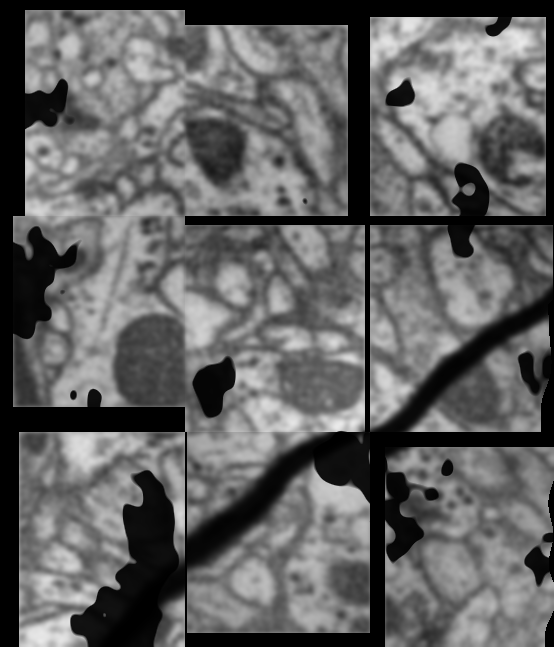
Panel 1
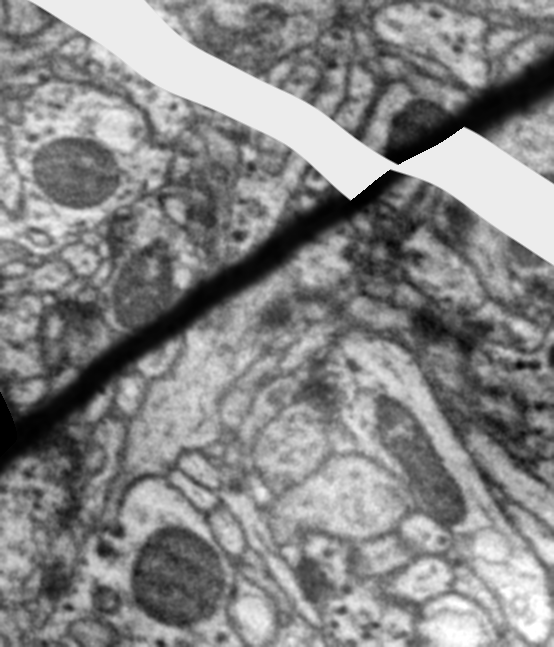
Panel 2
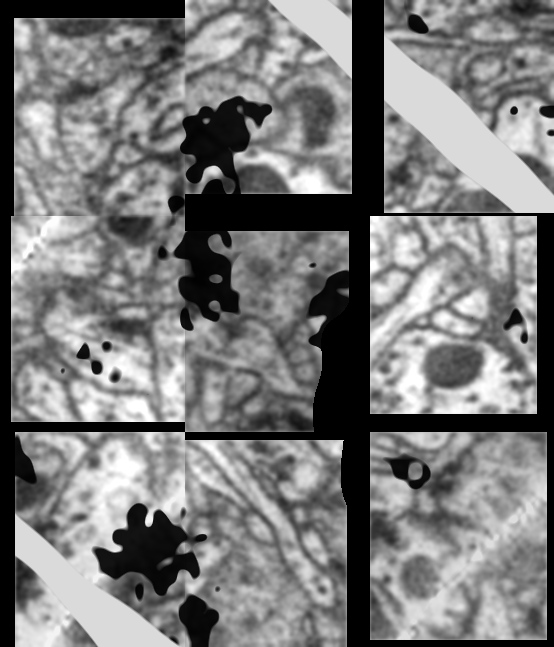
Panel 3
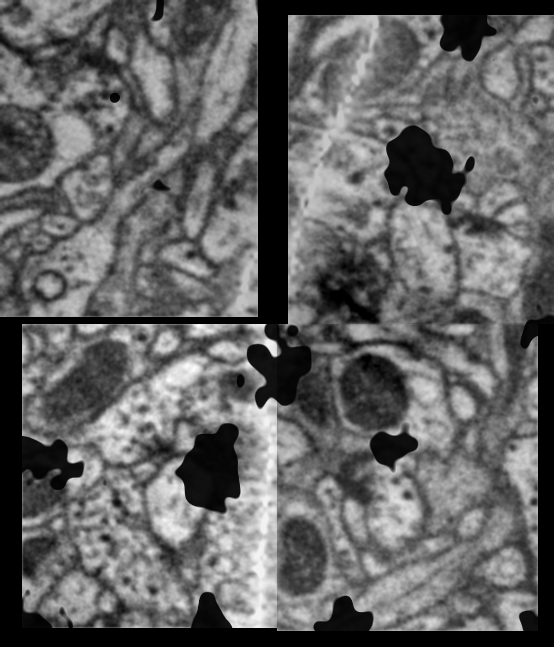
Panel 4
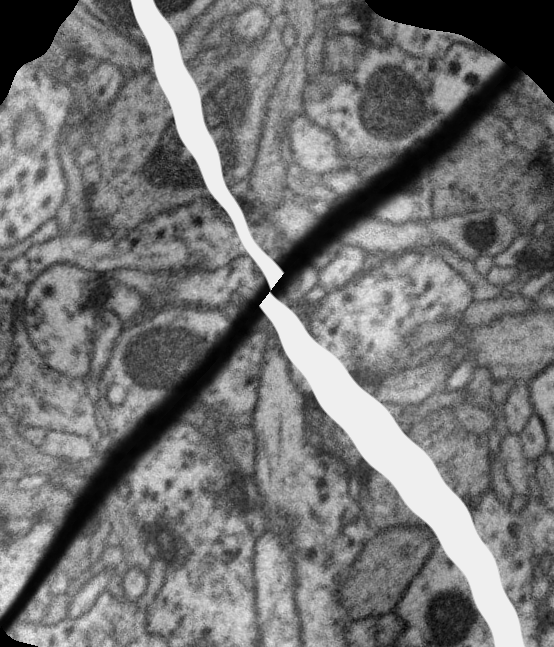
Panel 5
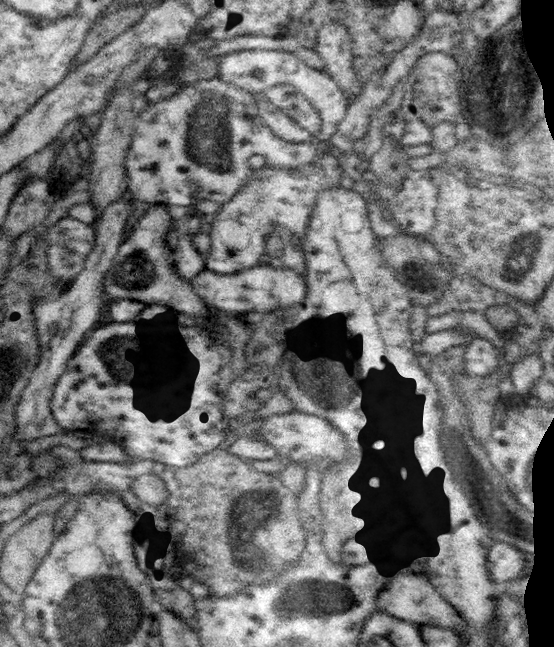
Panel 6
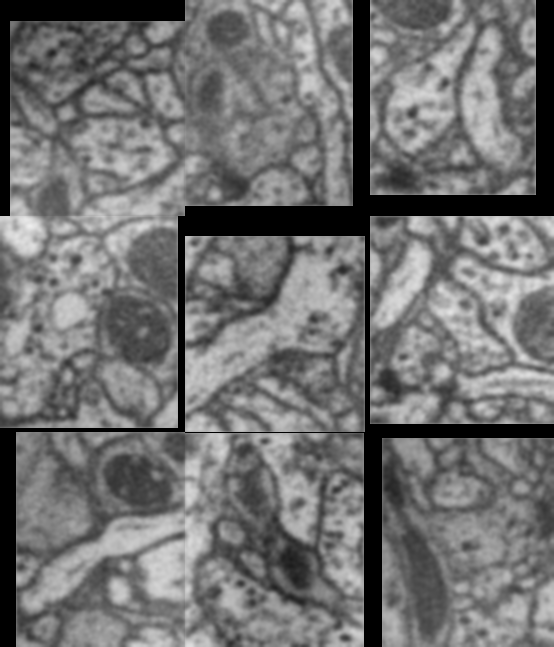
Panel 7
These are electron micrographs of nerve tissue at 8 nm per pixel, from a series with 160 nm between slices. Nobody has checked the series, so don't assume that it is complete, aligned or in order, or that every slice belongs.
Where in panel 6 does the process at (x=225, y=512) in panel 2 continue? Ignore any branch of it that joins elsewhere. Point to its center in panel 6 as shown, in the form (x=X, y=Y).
(x=182, y=646)

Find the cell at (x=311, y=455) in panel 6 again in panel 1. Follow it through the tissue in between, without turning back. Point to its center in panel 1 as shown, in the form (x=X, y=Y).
(x=197, y=452)

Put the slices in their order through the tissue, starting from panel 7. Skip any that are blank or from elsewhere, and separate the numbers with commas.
7, 4, 1, 6, 3, 5, 2

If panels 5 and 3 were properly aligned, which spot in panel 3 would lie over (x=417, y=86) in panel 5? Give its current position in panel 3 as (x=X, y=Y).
(x=292, y=453)

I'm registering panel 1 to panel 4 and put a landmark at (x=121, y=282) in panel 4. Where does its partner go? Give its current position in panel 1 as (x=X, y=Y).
(x=402, y=270)

